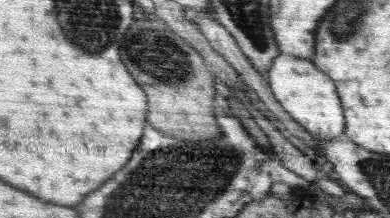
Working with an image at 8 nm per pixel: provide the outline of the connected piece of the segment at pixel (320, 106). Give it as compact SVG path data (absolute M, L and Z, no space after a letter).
M279 54L272 61L267 80L279 104L313 137L332 140L346 136L345 112L335 94L335 84L310 59Z

